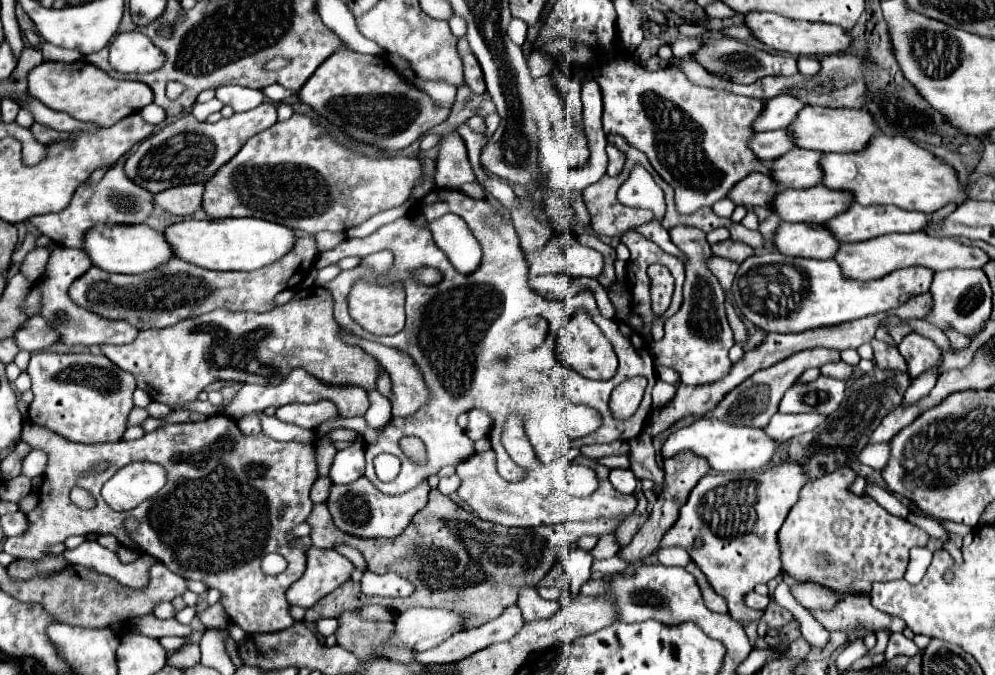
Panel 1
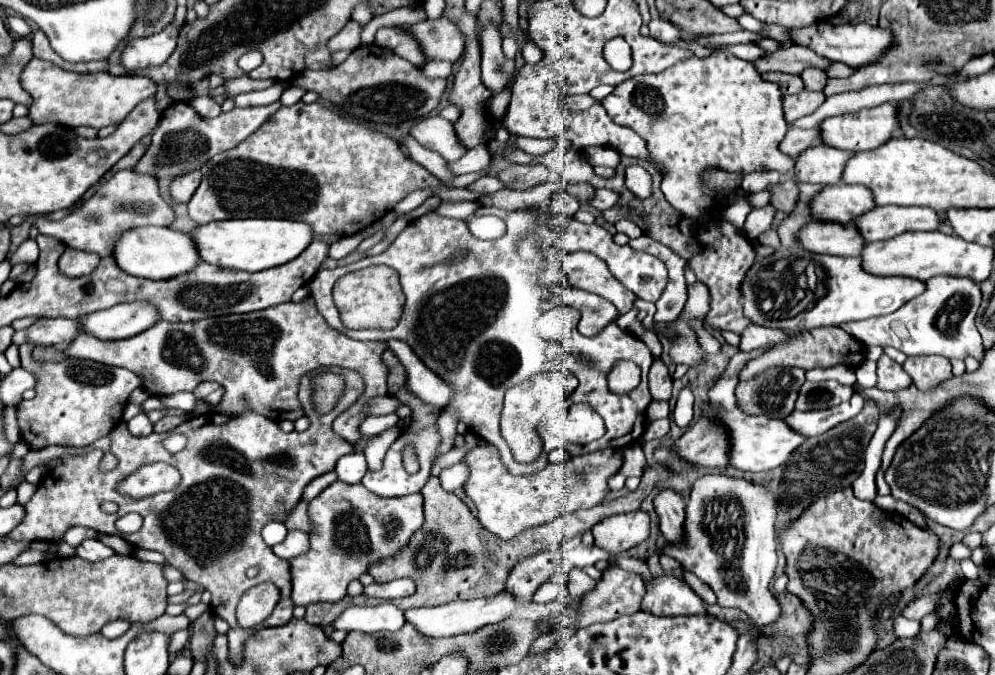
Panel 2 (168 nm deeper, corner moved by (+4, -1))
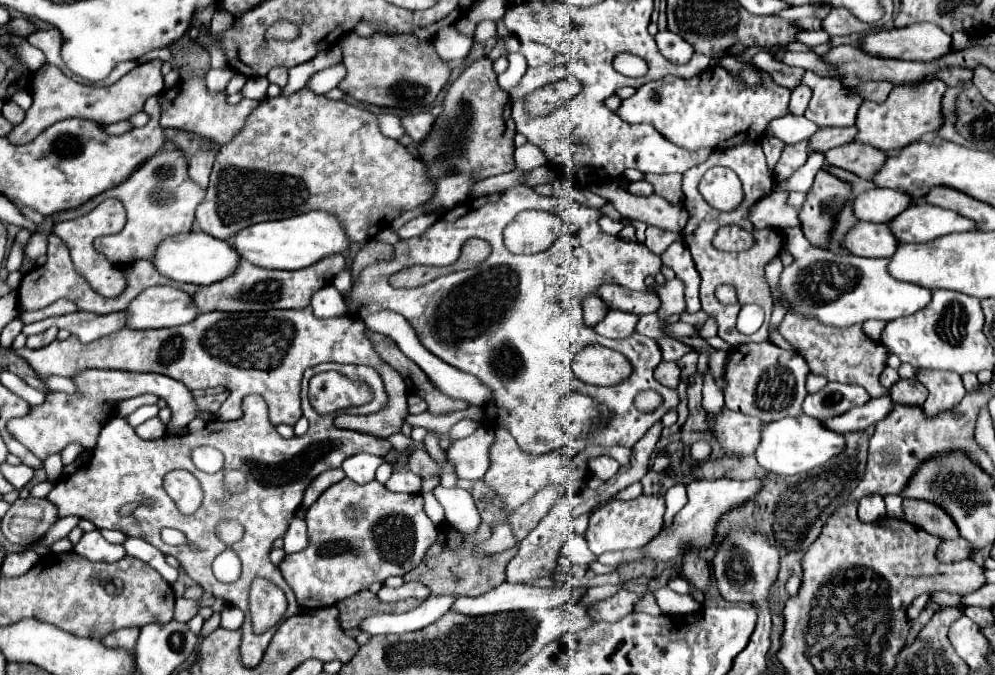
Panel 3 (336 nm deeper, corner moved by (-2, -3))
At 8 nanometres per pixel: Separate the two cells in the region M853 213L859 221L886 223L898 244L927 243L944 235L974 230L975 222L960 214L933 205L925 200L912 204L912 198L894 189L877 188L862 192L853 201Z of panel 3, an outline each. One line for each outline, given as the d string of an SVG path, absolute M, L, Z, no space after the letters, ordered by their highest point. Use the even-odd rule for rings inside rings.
M875 187L855 197L853 213L859 221L887 224L911 204L912 198L901 191Z
M925 200L911 204L887 223L898 244L927 243L944 235L974 230L975 222Z

